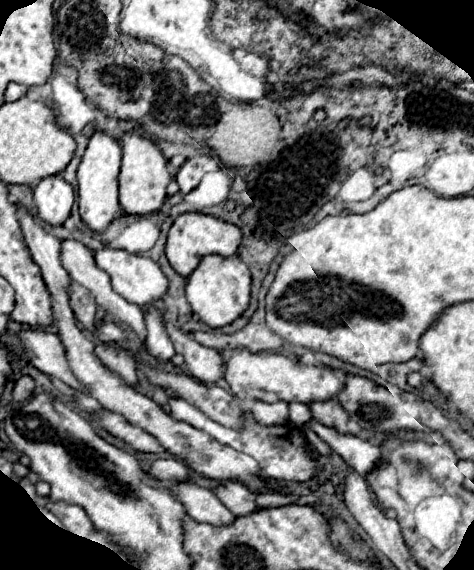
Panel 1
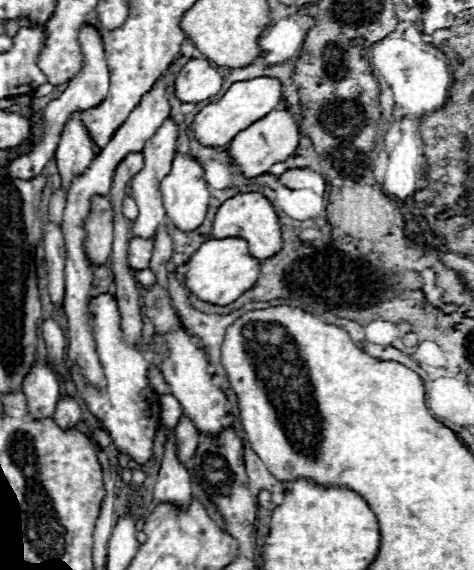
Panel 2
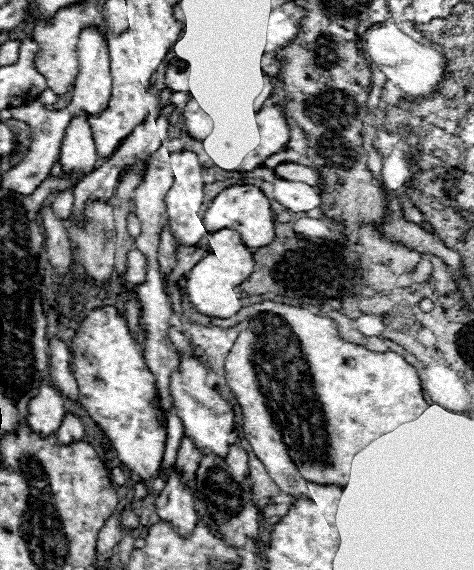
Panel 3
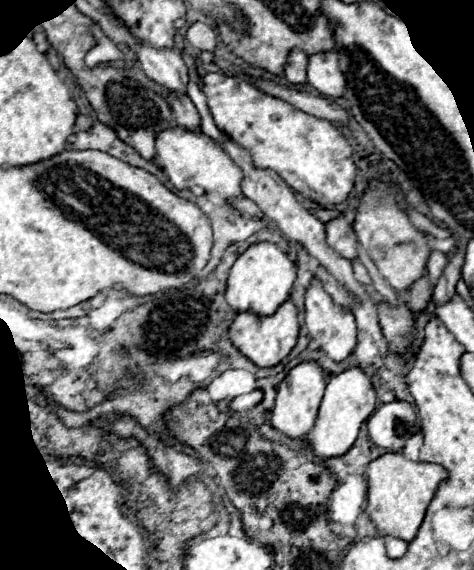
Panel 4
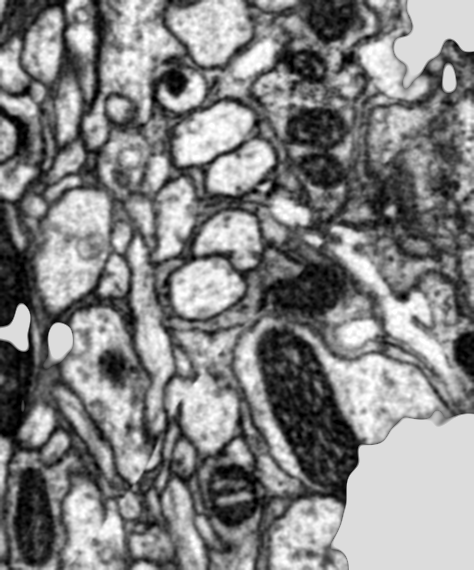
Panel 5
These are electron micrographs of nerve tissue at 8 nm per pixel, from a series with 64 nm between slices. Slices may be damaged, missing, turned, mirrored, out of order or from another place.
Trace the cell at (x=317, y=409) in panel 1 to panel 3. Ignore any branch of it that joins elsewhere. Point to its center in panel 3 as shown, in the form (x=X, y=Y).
(x=189, y=459)

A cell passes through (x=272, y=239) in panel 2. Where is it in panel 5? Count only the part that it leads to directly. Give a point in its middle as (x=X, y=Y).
(x=236, y=233)

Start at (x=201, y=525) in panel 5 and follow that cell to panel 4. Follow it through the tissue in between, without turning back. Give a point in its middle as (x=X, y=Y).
(x=105, y=50)

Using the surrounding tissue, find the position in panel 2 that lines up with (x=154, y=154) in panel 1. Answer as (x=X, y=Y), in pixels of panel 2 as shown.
(x=296, y=134)

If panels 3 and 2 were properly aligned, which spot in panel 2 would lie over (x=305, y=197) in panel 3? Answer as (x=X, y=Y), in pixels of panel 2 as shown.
(x=309, y=207)

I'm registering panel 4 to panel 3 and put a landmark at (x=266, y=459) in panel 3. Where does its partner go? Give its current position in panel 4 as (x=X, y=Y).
(x=123, y=165)

